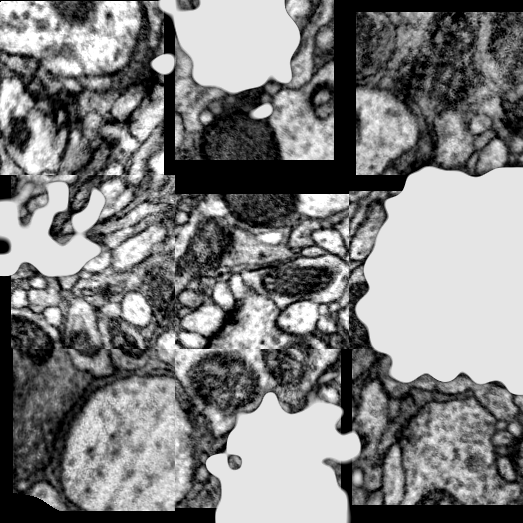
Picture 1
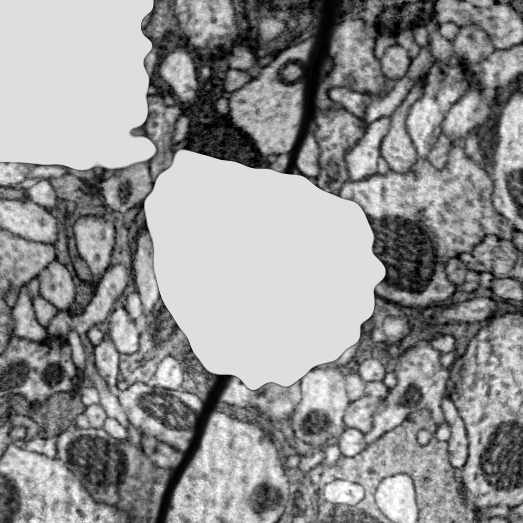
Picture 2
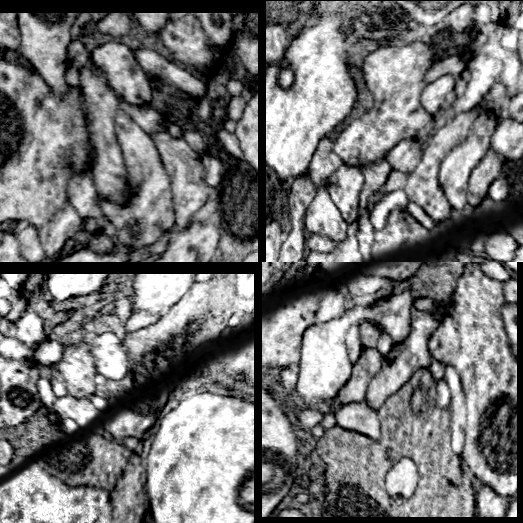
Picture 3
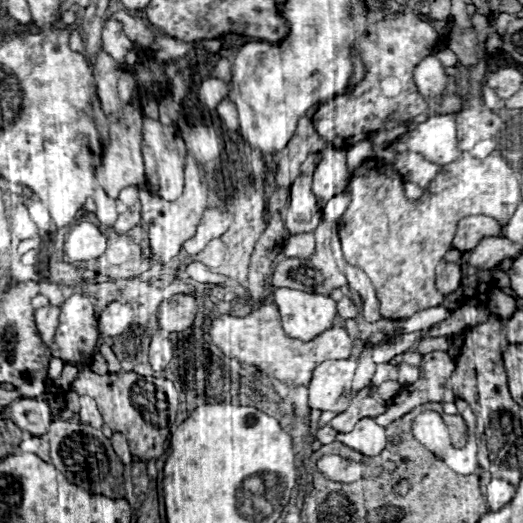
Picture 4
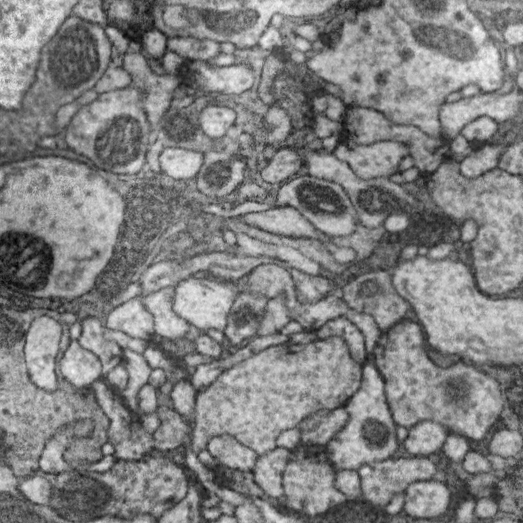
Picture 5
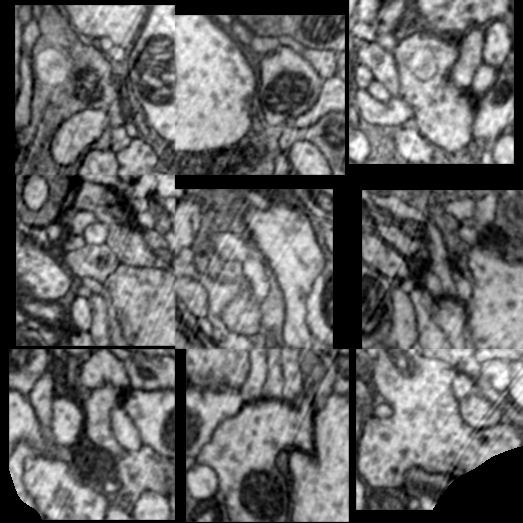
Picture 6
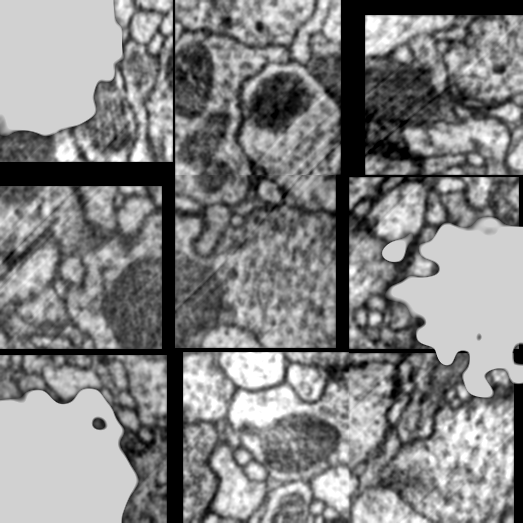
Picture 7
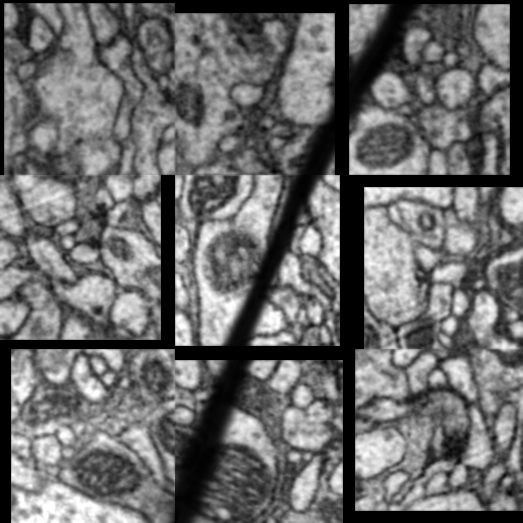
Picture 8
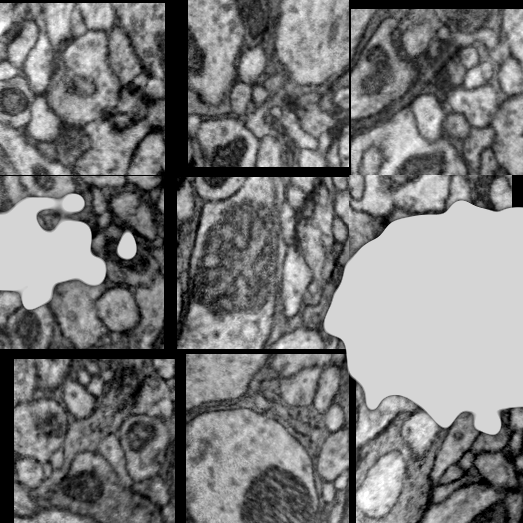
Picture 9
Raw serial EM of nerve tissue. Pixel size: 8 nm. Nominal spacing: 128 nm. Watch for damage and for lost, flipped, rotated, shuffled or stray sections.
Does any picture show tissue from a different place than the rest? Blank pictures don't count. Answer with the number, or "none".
7

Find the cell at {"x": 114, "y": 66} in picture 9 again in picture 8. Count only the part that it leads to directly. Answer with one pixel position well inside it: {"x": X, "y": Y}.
{"x": 154, "y": 37}

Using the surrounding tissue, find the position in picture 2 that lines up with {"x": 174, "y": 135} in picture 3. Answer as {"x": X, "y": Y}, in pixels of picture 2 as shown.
{"x": 164, "y": 107}

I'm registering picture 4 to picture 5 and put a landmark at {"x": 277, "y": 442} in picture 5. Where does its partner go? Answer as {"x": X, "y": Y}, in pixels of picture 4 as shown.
{"x": 435, "y": 228}

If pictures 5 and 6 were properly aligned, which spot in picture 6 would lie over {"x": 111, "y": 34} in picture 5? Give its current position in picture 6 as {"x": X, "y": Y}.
{"x": 361, "y": 9}

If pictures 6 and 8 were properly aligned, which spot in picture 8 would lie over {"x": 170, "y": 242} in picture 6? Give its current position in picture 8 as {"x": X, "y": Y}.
{"x": 318, "y": 308}

